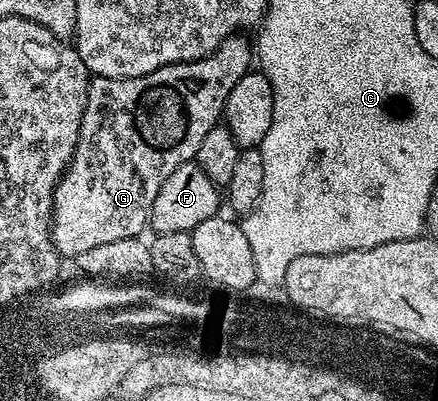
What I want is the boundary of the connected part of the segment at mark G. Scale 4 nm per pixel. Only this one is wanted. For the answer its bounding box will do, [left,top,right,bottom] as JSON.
[50,33,252,257]

